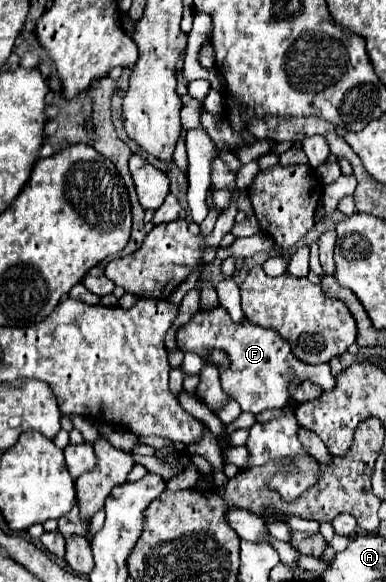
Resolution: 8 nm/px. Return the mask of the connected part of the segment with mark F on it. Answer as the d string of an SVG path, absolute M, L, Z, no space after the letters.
M215 308L209 312L197 312L191 322L179 328L177 346L183 352L197 352L201 358L207 356L209 348L221 348L229 354L231 366L221 372L223 392L227 392L235 402L239 402L243 412L261 414L269 408L283 408L289 400L289 382L291 380L311 380L317 382L325 392L333 390L337 384L337 376L331 374L329 364L303 364L297 360L289 348L289 344L279 338L269 328L257 326L249 320L243 324L235 324L227 310Z

